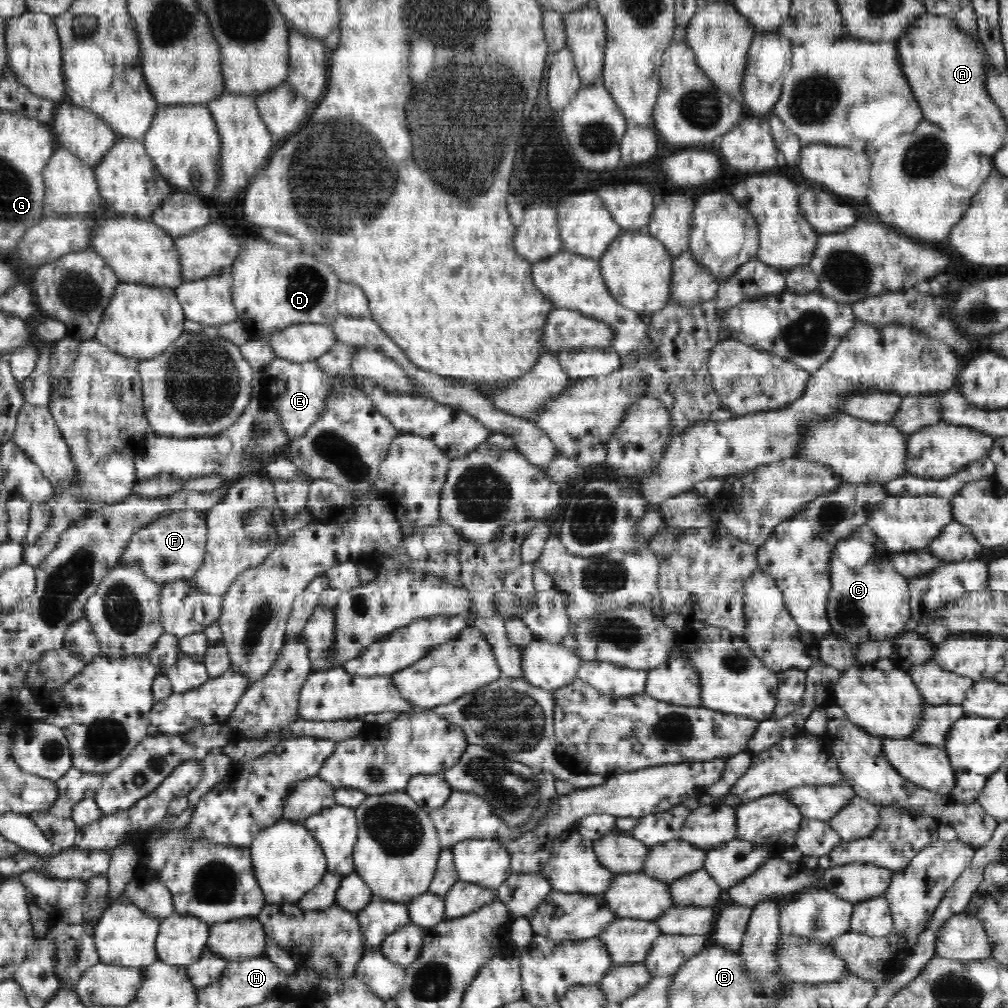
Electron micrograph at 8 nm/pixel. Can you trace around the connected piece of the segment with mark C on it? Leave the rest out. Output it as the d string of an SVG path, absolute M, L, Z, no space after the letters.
M866 524L836 544L830 556L832 588L828 592L828 608L826 608L832 634L846 642L859 645L868 641L889 640L904 632L906 622L911 619L909 579L896 572L890 562L890 555L891 552Z

